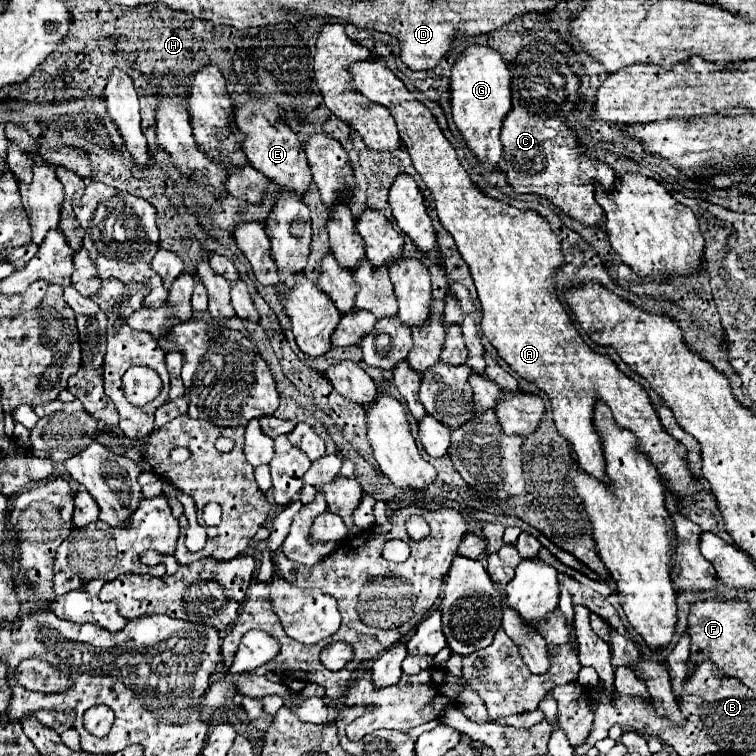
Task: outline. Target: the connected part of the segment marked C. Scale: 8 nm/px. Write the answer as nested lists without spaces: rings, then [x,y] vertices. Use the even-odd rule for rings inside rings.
[[[538,42],[532,48],[522,50],[510,70],[514,74],[514,108],[506,116],[500,134],[508,184],[518,194],[536,194],[550,200],[556,208],[584,226],[598,226],[598,222],[604,220],[604,212],[594,198],[594,176],[612,176],[608,192],[614,190],[616,176],[608,164],[586,158],[580,152],[576,134],[566,126],[566,118],[574,112],[578,98],[578,76],[570,70],[566,56],[556,52],[550,42]],[[588,176],[592,176],[592,182]]]

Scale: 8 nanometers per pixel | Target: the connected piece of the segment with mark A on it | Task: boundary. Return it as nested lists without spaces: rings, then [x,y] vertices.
[[[374,58],[374,60],[360,62],[360,64],[352,64],[350,72],[352,72],[352,78],[356,82],[358,92],[362,92],[372,104],[380,104],[380,106],[388,108],[392,118],[396,120],[402,144],[410,152],[410,158],[412,158],[412,164],[414,164],[416,172],[424,178],[426,186],[430,188],[430,192],[434,196],[434,208],[438,212],[438,218],[440,218],[442,226],[456,240],[458,252],[460,252],[460,256],[464,258],[464,262],[470,268],[470,274],[472,274],[476,290],[478,290],[478,300],[482,304],[482,332],[488,336],[488,340],[496,348],[498,356],[520,378],[524,378],[528,382],[534,382],[542,392],[548,394],[552,410],[554,410],[554,424],[556,424],[560,436],[566,438],[566,442],[572,446],[574,454],[578,456],[576,458],[578,466],[586,474],[594,476],[600,482],[608,480],[604,452],[602,452],[602,442],[600,442],[600,436],[598,436],[596,426],[594,426],[594,406],[598,402],[604,402],[606,406],[610,406],[614,422],[620,428],[630,430],[636,436],[638,452],[646,454],[648,460],[652,462],[652,466],[656,466],[658,474],[666,480],[668,490],[672,494],[678,494],[682,500],[696,502],[698,488],[694,486],[694,474],[688,468],[688,460],[686,460],[688,458],[688,450],[682,444],[678,444],[672,436],[664,434],[664,428],[662,428],[662,424],[658,420],[658,414],[656,414],[654,406],[648,400],[648,394],[634,380],[630,380],[622,372],[618,372],[618,368],[612,364],[612,360],[606,354],[596,354],[582,340],[582,336],[574,328],[568,312],[560,304],[559,297],[557,298],[556,284],[554,284],[552,276],[562,264],[566,264],[566,260],[562,256],[560,240],[550,230],[550,224],[538,212],[532,212],[532,210],[522,212],[522,210],[516,210],[516,208],[512,208],[512,206],[508,206],[508,204],[504,204],[500,200],[484,196],[470,182],[468,172],[458,162],[452,144],[444,138],[444,134],[438,128],[436,118],[432,116],[432,112],[426,106],[422,106],[414,98],[414,94],[410,90],[406,90],[402,80],[396,78],[392,74],[392,70],[386,68],[384,60]]]

